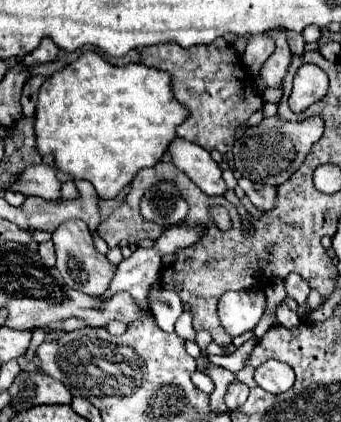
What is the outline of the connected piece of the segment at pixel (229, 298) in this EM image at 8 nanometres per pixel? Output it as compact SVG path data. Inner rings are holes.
M224 292L218 300L218 318L222 328L234 338L252 330L264 314L264 292Z

